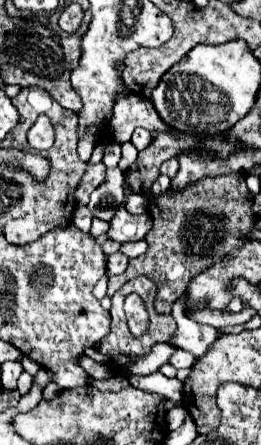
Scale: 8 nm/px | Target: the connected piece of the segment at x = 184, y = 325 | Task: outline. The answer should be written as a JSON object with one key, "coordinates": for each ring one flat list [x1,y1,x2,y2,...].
{"coordinates":[[187,291,172,306,171,315,176,321,177,329,171,339,171,345,177,345,179,349,189,351,195,357,201,357,209,349,209,345,215,339,219,339,221,331,211,325,203,325,203,323,189,319,182,311,182,300,186,299]]}

